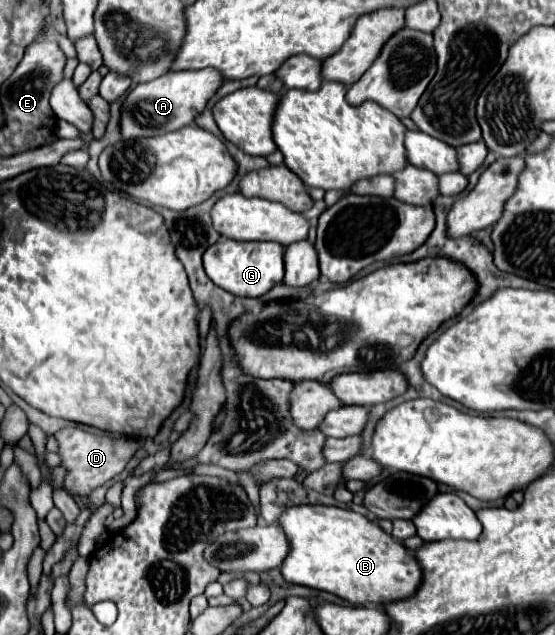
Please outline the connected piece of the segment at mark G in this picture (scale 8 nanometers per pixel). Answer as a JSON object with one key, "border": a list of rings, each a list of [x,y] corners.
{"border":[[[218,239],[216,245],[212,245],[204,253],[204,269],[208,277],[220,285],[222,289],[228,289],[230,293],[236,293],[240,297],[262,297],[268,293],[274,285],[282,283],[284,277],[284,261],[282,261],[284,247],[278,243],[256,243],[256,241],[234,241],[234,239]]]}

